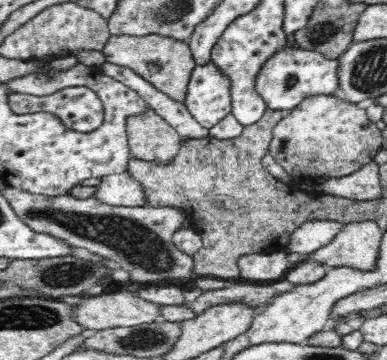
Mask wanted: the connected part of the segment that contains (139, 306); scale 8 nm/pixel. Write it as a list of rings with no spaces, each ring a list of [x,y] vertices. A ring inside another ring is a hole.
[[[132,291],[85,297],[74,308],[74,319],[92,331],[133,327],[156,322],[162,306],[140,298]]]

